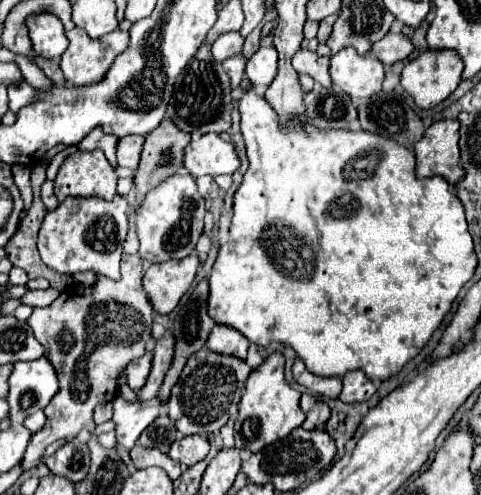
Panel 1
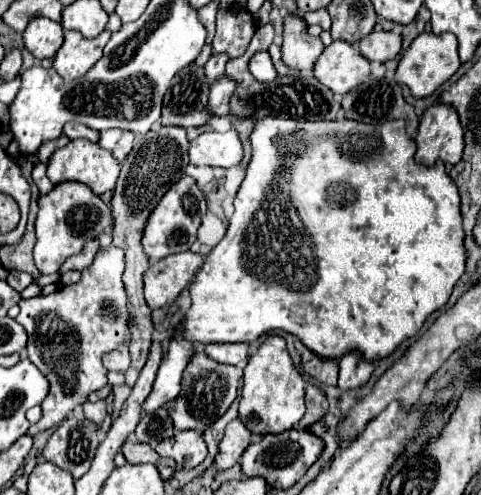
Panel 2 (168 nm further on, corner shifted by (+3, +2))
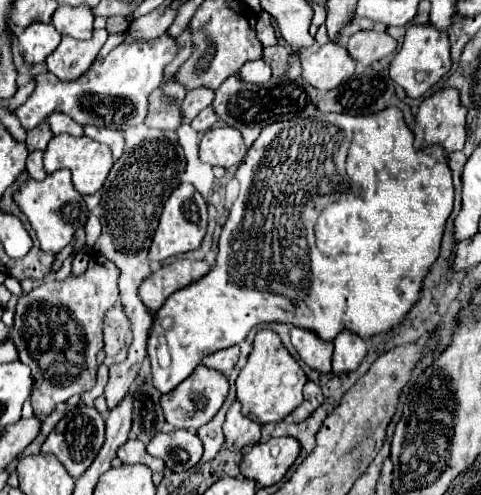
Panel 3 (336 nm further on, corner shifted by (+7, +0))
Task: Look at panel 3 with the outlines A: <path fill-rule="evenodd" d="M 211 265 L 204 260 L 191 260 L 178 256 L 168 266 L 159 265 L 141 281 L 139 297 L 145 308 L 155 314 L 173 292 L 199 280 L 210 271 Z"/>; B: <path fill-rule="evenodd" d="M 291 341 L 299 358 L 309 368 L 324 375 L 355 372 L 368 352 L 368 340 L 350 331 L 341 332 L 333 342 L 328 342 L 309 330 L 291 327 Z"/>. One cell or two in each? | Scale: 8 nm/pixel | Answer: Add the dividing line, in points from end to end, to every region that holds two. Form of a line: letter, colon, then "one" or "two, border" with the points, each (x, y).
A: one
B: two, border (333, 342), (332, 358), (331, 373)

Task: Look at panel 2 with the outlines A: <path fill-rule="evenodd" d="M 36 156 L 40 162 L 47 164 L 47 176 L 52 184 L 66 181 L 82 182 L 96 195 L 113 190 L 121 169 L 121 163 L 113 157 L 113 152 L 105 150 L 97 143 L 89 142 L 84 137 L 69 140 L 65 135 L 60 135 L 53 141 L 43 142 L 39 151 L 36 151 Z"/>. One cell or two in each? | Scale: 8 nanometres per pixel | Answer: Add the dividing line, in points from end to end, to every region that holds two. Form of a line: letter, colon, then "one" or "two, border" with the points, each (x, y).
A: two, border (69, 140), (66, 145), (59, 146), (51, 154), (47, 165)

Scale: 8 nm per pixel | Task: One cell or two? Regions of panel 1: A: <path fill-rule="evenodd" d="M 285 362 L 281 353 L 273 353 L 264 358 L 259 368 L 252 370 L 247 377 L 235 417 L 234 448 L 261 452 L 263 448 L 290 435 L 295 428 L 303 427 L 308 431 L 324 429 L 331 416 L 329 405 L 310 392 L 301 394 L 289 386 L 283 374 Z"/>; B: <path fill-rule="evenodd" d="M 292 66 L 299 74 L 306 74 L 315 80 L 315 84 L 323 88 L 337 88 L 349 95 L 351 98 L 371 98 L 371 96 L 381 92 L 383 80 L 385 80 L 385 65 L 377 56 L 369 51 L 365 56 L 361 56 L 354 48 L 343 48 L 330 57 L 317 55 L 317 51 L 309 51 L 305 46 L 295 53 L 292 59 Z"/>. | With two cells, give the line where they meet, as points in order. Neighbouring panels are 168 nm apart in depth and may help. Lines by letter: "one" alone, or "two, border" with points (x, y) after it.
A: two, border (302, 394), (299, 399), (300, 410), (304, 414), (302, 426)
B: two, border (330, 57), (329, 74), (334, 87)

